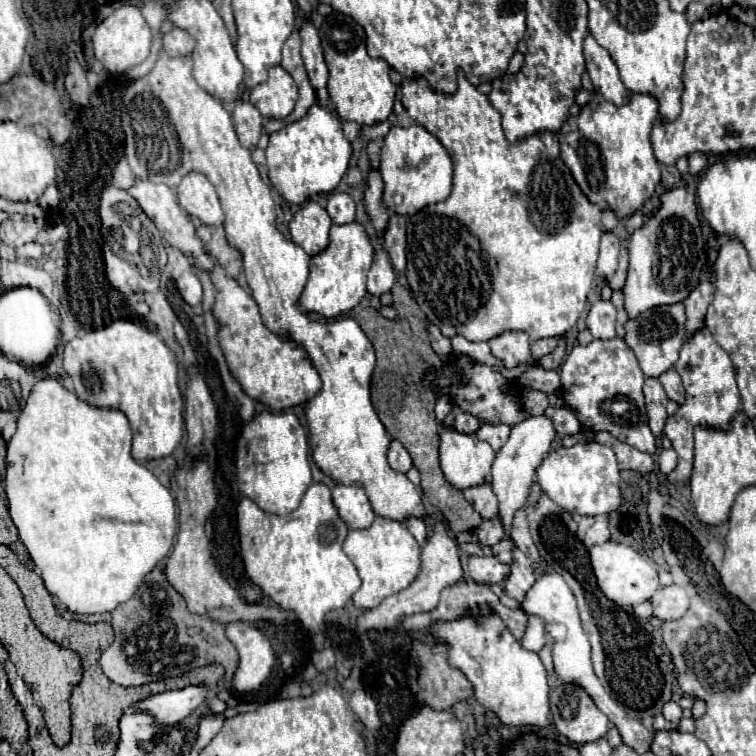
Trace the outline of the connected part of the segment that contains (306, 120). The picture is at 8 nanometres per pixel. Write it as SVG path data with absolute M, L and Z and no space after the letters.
M315 104L301 120L291 122L279 132L271 134L269 146L265 150L269 180L287 202L303 204L315 194L329 194L335 190L349 166L351 152L351 142L343 136L341 120L337 114Z

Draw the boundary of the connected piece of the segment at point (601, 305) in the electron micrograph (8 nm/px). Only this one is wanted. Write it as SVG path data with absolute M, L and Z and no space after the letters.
M599 300L591 306L587 316L587 328L591 330L593 338L611 340L615 338L615 322L617 322L617 308L611 300Z

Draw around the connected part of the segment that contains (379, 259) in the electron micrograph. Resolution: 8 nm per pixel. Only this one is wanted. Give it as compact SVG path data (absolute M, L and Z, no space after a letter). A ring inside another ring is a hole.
M375 254L375 262L369 270L369 280L367 280L367 290L373 296L381 296L393 288L397 280L397 274L389 262L387 254Z

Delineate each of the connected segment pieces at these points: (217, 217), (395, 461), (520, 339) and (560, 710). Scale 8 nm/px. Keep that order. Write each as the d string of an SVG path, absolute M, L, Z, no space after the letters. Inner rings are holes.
M189 172L177 186L177 198L183 210L197 216L207 226L223 224L223 210L215 186L199 172Z
M397 440L391 442L387 460L389 460L389 466L391 466L395 472L401 472L401 474L407 474L407 472L413 468L413 460L411 460L411 456L409 456L407 450L403 448L403 444L397 442Z
M505 332L489 340L489 346L493 356L497 356L505 364L505 368L515 368L519 364L535 364L529 336L523 332Z
M561 684L551 690L549 700L553 724L569 742L595 742L607 734L607 716L595 706L583 688L575 684Z

